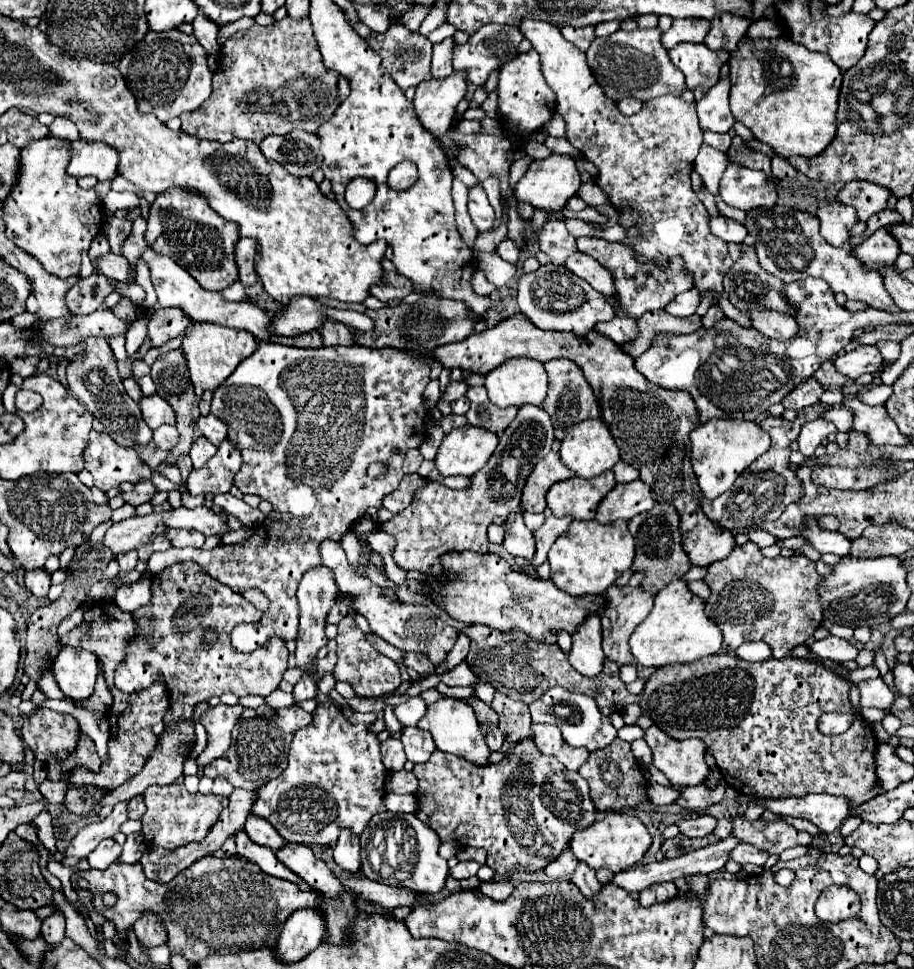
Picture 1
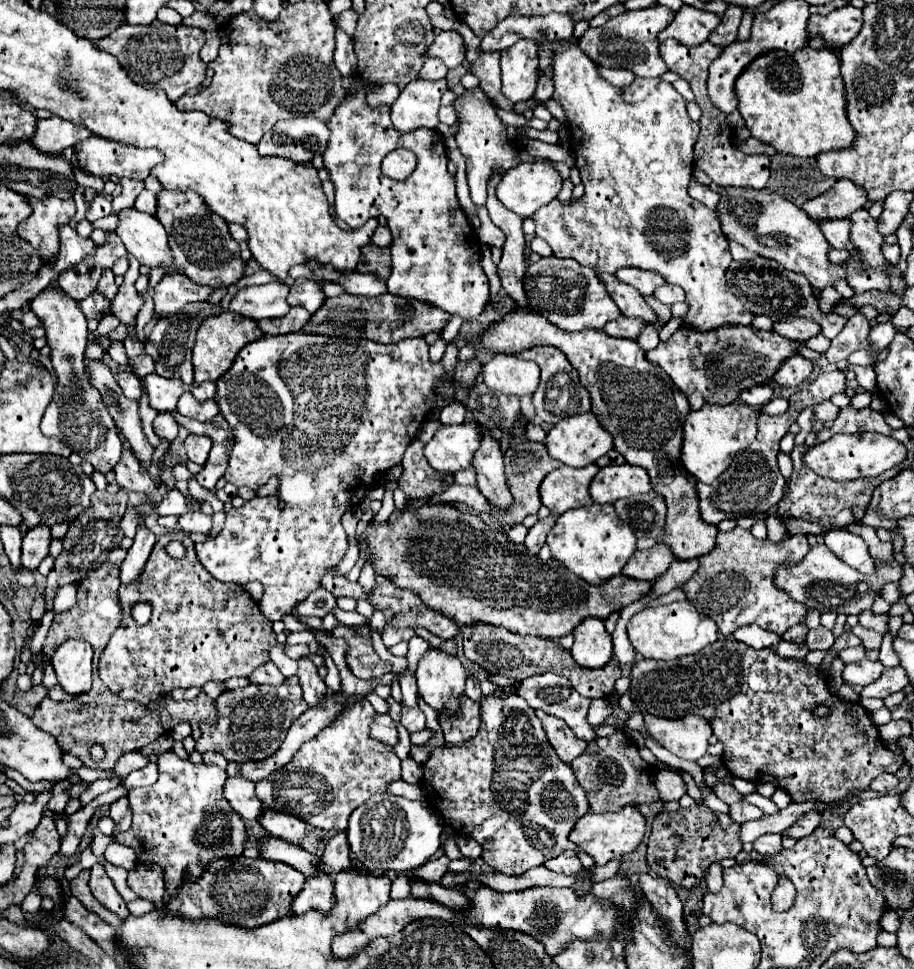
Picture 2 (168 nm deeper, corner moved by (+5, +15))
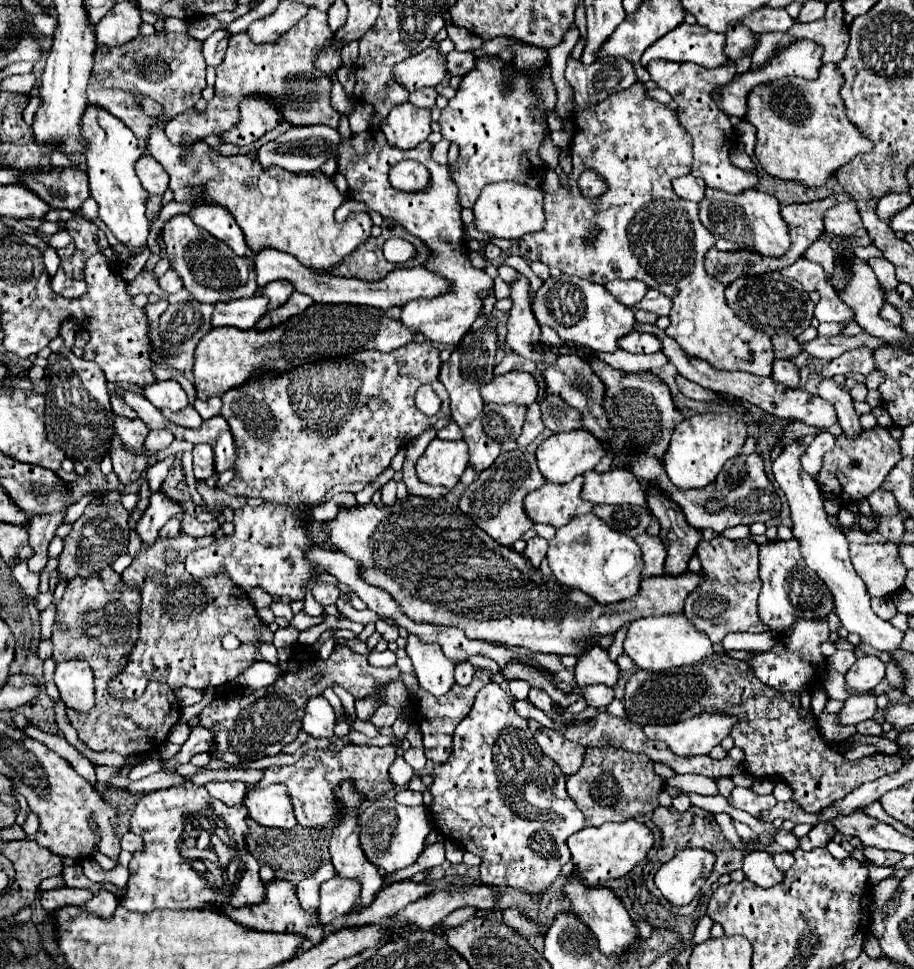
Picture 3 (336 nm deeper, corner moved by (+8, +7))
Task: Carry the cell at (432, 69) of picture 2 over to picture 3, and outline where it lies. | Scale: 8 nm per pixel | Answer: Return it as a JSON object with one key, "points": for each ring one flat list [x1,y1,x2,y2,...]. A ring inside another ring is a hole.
{"points":[[421,88,417,92,409,94,409,102,417,108,433,108,435,100,437,100,437,90,435,88]]}

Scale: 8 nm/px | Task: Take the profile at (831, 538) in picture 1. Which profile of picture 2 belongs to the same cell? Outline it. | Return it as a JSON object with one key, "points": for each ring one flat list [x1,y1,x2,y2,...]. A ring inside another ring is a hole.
{"points":[[832,528,828,532,824,532,826,538,826,546,838,556,842,558,846,564,850,564,852,568,870,574,874,570,874,560,868,554,868,546,864,544,864,540,852,532,844,532,838,528]]}

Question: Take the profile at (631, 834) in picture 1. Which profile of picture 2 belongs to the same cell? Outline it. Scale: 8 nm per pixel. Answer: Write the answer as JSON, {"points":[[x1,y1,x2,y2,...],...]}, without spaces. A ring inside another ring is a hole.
{"points":[[624,806,616,812,602,812,602,814,588,812,588,814,584,814,574,824,574,828,570,832,570,840,574,844,578,844,586,854,590,854,598,866,602,866,612,858,620,858,624,854,634,852,636,846,640,844,640,840,644,838,644,832,646,832,646,820,640,814,640,810,636,806]]}

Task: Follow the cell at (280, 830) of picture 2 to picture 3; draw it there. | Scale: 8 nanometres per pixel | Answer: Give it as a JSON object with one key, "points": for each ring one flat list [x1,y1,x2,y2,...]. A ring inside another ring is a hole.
{"points":[[271,784,265,788,249,788,243,804,249,810,249,816,271,828,293,828,297,824,293,816,293,806,289,792,283,784]]}

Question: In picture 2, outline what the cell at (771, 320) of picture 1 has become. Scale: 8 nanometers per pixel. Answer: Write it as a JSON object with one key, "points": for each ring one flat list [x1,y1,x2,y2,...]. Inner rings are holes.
{"points":[[800,316,796,320,780,320,780,322,776,322,774,324,774,332,780,334,780,336,786,336,786,338,792,338,792,340,806,342,812,336,818,336,820,334,820,326,816,322,804,320]]}

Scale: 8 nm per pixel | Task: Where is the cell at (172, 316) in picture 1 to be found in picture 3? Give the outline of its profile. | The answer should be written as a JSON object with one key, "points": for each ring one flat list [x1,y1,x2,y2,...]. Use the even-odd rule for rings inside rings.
{"points":[[167,270,161,278,159,278,159,286,165,290,165,292,169,292,169,294,173,294,173,292,179,292,181,290,181,278,177,276,177,272,173,272,173,270]]}

